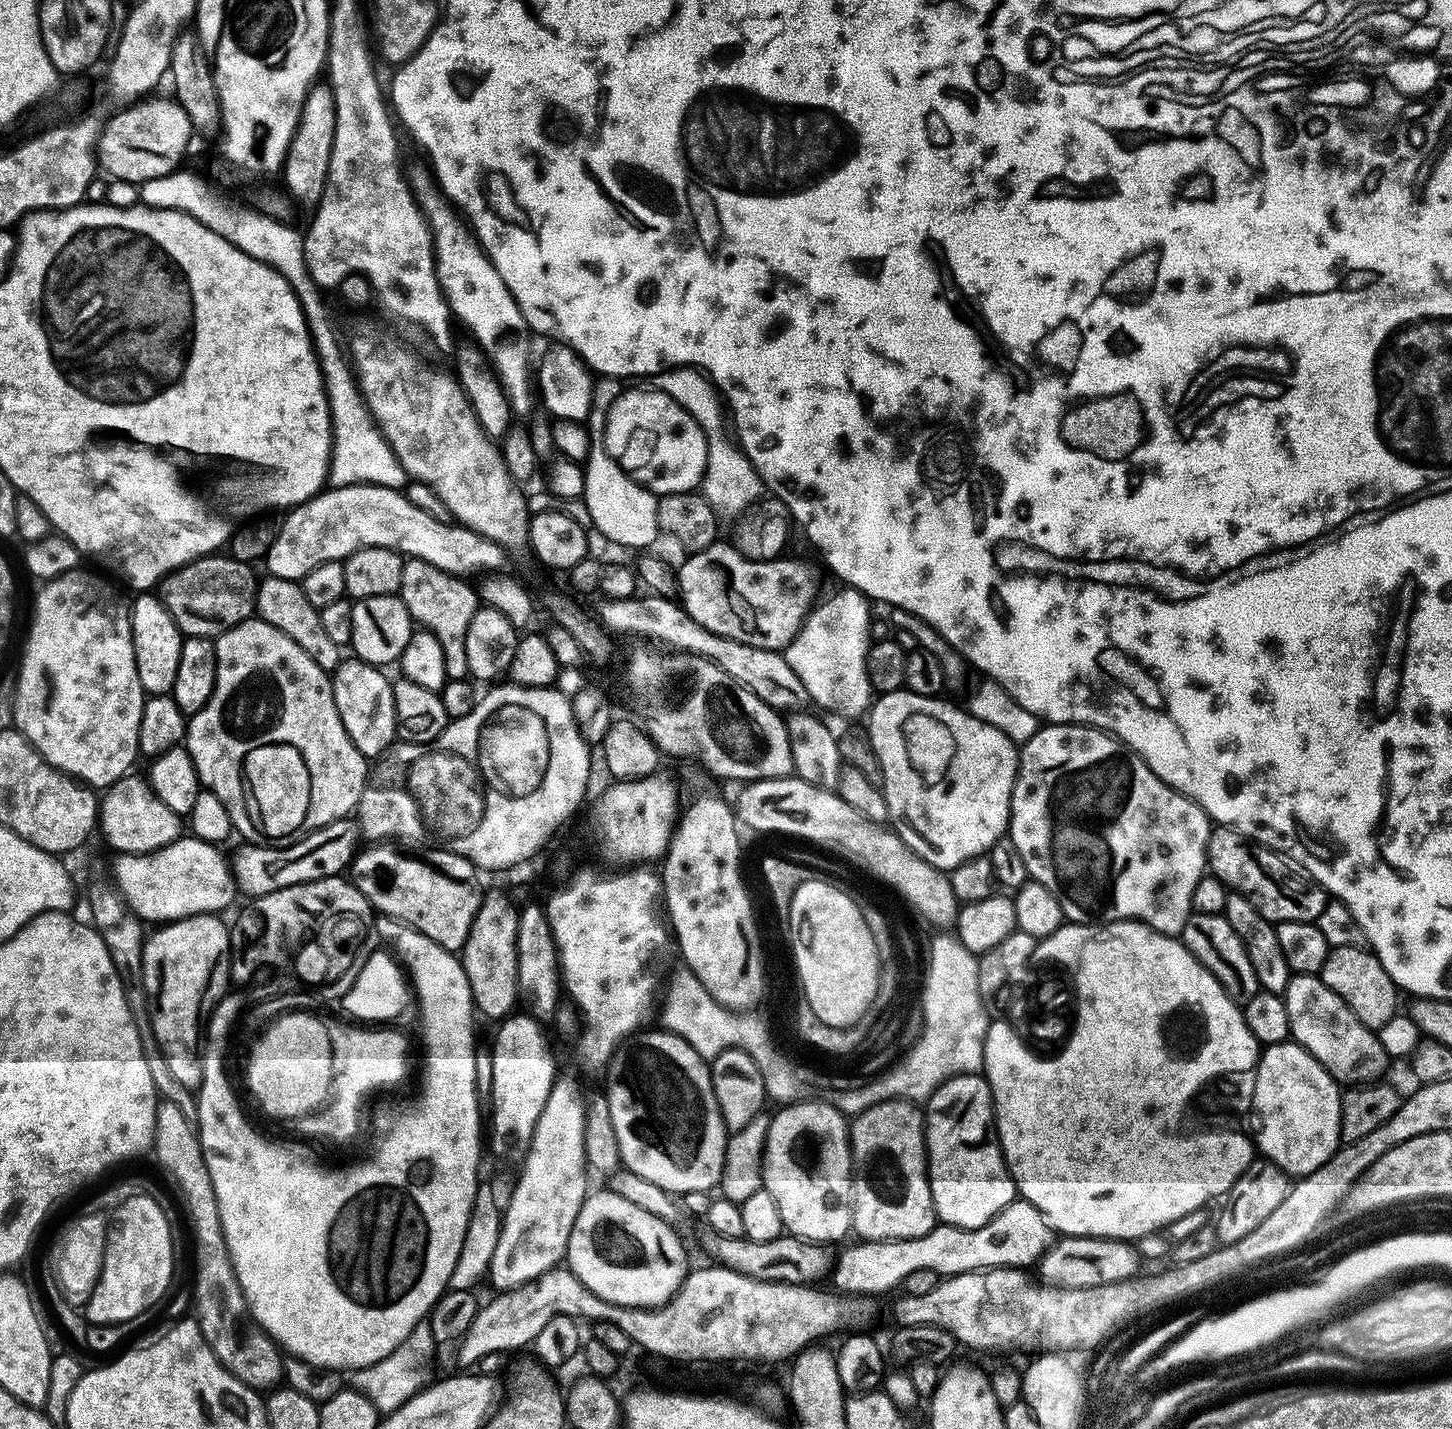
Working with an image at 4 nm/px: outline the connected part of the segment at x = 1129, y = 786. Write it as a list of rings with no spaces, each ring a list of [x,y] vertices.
[[[1048,724],[1041,727],[1022,744],[1022,763],[1012,797],[1012,819],[1010,821],[1010,843],[1018,850],[1022,862],[1029,869],[1040,872],[1043,883],[1054,886],[1060,898],[1065,921],[1074,924],[1111,922],[1114,920],[1138,920],[1142,924],[1161,932],[1163,936],[1179,937],[1184,931],[1189,916],[1193,915],[1192,899],[1198,882],[1206,874],[1208,862],[1208,837],[1210,818],[1200,809],[1196,801],[1184,796],[1176,788],[1171,788],[1154,770],[1148,761],[1143,760],[1133,748],[1128,747],[1115,736],[1086,724]]]

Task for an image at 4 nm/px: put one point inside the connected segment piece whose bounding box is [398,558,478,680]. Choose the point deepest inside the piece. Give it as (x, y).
(439, 602)

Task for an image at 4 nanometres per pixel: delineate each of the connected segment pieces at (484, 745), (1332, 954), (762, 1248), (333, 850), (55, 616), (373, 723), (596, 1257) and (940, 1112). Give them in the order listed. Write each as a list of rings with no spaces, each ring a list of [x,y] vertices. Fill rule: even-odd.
[[[508,702],[494,708],[478,726],[472,752],[454,752],[462,756],[474,770],[482,796],[502,796],[506,800],[528,800],[542,788],[542,778],[554,753],[542,718],[534,710],[526,710],[524,704],[508,708]]]
[[[1338,946],[1331,949],[1318,975],[1321,982],[1330,986],[1330,990],[1334,990],[1334,994],[1338,994],[1338,998],[1342,998],[1346,1006],[1350,1006],[1354,1018],[1358,1018],[1358,1022],[1362,1022],[1367,1028],[1379,1030],[1398,1014],[1397,986],[1390,974],[1386,974],[1375,952],[1367,947]]]
[[[705,1231],[700,1244],[713,1256],[717,1265],[734,1270],[746,1278],[765,1280],[771,1284],[777,1283],[776,1268],[785,1272],[785,1277],[795,1278],[800,1282],[820,1282],[824,1275],[834,1268],[834,1256],[827,1243],[802,1240],[799,1236],[785,1234],[770,1242],[754,1242],[744,1236],[720,1236],[717,1232]]]
[[[351,819],[336,820],[324,828],[303,836],[284,848],[269,848],[263,844],[245,843],[230,856],[230,873],[237,889],[248,898],[270,895],[283,888],[313,883],[315,880],[339,876],[351,865],[357,851],[358,828]]]
[[[83,567],[75,568],[73,572],[62,574],[53,580],[43,581],[36,592],[36,601],[32,604],[32,625],[28,628],[28,641],[24,644],[24,657],[20,660],[20,670],[16,676],[16,688],[12,697],[12,718],[16,731],[21,732],[28,741],[36,747],[41,758],[60,769],[61,772],[91,786],[96,790],[107,790],[121,780],[123,776],[133,771],[132,763],[138,760],[140,743],[138,730],[142,722],[142,710],[146,693],[138,678],[138,666],[134,662],[134,642],[132,641],[132,609],[129,601],[123,600],[116,593],[116,588],[108,580],[95,576],[92,572],[84,572]]]
[[[359,658],[351,659],[341,659],[338,667],[331,673],[334,702],[338,706],[342,726],[346,726],[346,734],[350,734],[354,746],[358,746],[358,750],[366,758],[380,758],[393,747],[397,739],[393,681],[387,680],[377,665],[367,664]]]
[[[611,1190],[603,1191],[593,1196],[592,1193],[585,1195],[568,1239],[567,1267],[589,1290],[606,1302],[621,1304],[623,1308],[655,1310],[667,1304],[684,1285],[684,1279],[690,1271],[688,1252],[667,1220],[652,1224],[652,1240],[644,1244],[648,1252],[632,1252],[632,1248],[636,1248],[636,1244],[632,1244],[632,1228],[636,1228],[636,1224],[628,1220],[628,1202],[626,1198],[618,1198],[618,1194]],[[608,1204],[620,1212],[620,1224],[612,1220],[616,1212],[608,1212]],[[600,1212],[604,1212],[604,1216],[600,1216]],[[596,1220],[604,1220],[604,1224],[596,1224]],[[624,1228],[628,1228],[628,1248],[620,1248],[624,1240],[616,1240],[616,1244],[612,1244],[612,1236],[608,1236],[608,1240],[600,1240],[600,1236],[596,1236],[596,1240],[584,1240],[584,1236],[580,1236],[580,1232],[624,1232]],[[600,1248],[604,1248],[604,1260],[600,1260]]]
[[[980,1074],[955,1076],[947,1080],[926,1101],[926,1151],[928,1181],[937,1217],[955,1228],[981,1228],[1011,1204],[1018,1196],[1018,1185],[1006,1163],[1006,1152],[1000,1148],[1001,1137],[996,1131],[992,1087]]]

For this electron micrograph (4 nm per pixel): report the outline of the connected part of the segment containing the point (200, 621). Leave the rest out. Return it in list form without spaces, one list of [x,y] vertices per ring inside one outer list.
[[[209,554],[184,564],[176,571],[168,573],[158,585],[158,595],[166,610],[174,618],[185,637],[207,636],[215,638],[226,630],[238,626],[244,620],[253,619],[256,612],[256,585],[258,576],[252,573],[253,565],[236,560],[231,554]]]

